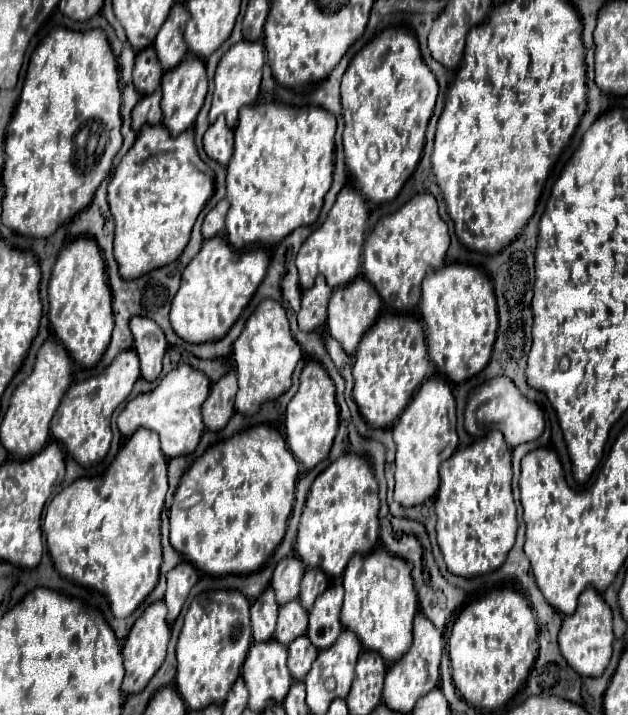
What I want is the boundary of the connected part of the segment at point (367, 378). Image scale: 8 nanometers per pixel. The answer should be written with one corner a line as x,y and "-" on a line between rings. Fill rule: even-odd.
400,314
380,316
372,326
372,330
364,334
354,354
352,398
356,400
360,414
370,426
390,428
402,414
404,406
408,406
408,402
412,400
414,392
420,388
428,372
430,372
430,360
422,324
412,316
400,316

